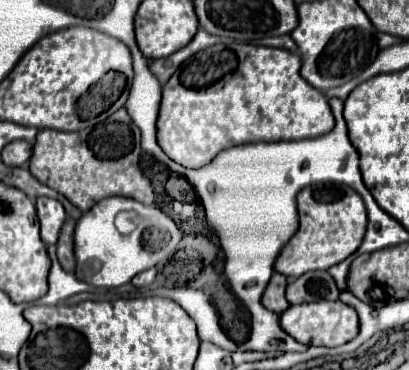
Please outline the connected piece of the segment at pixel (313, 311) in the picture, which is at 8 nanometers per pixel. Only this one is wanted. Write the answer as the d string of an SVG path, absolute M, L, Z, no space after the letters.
M324 300L324 302L310 302L310 304L296 304L288 306L280 318L280 328L290 334L294 340L306 346L340 346L340 344L322 344L322 342L350 342L358 334L358 316L354 308L346 306L344 302Z

